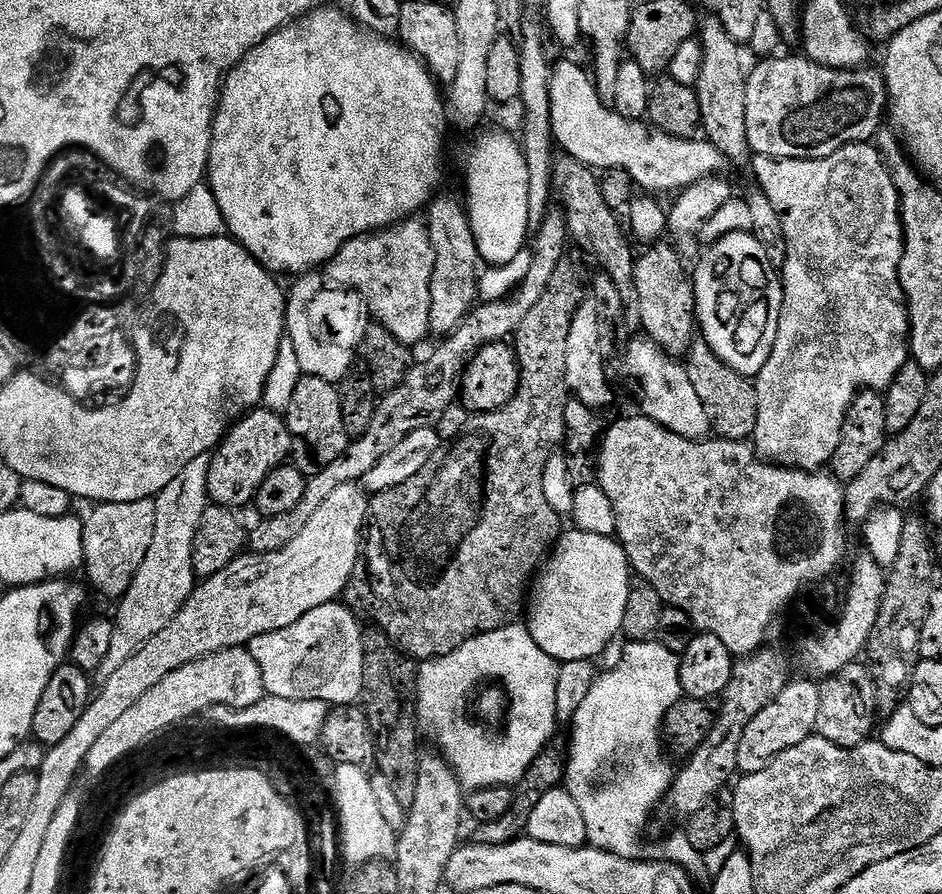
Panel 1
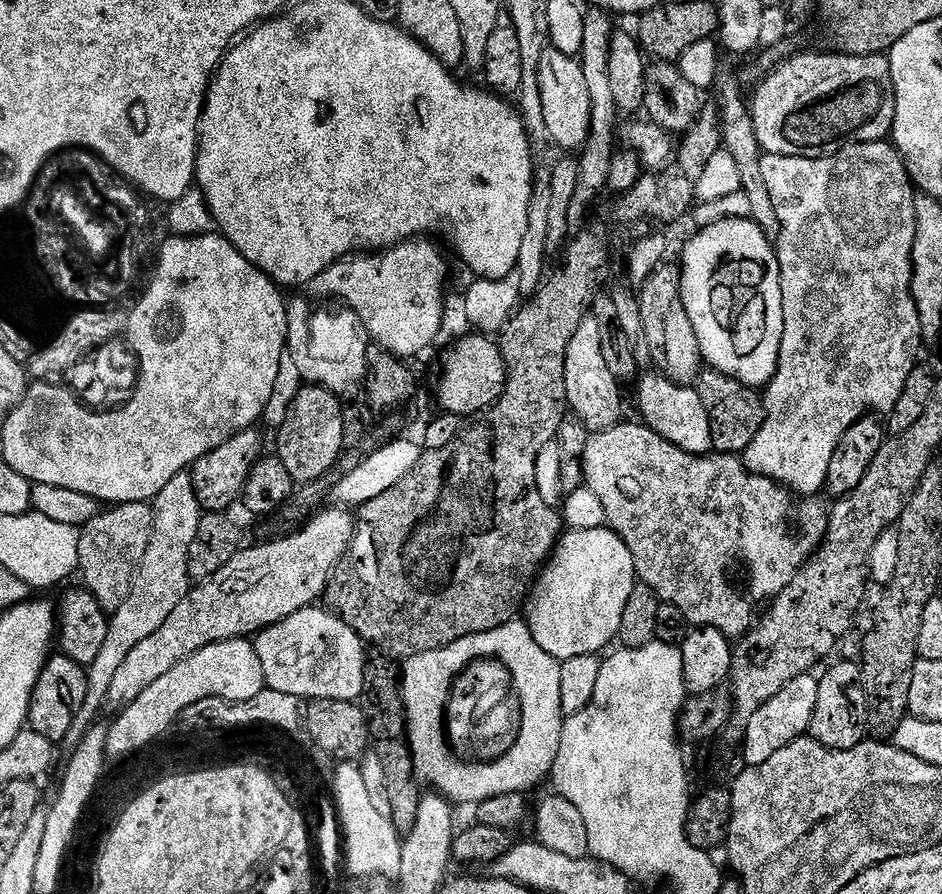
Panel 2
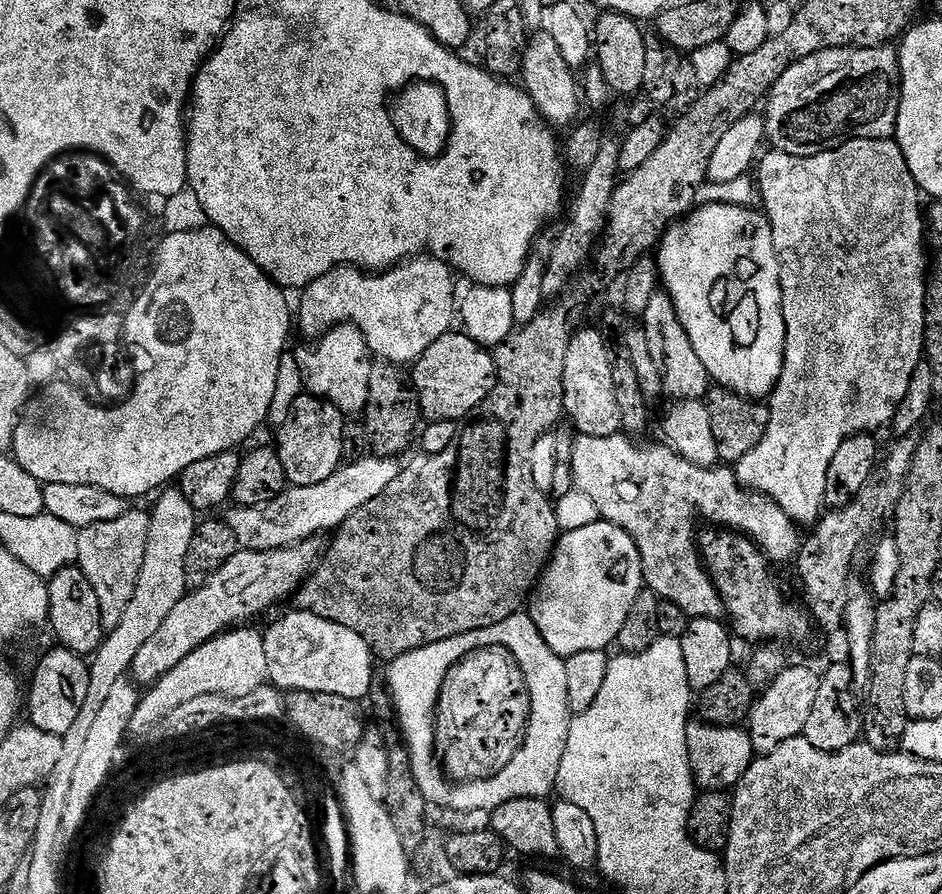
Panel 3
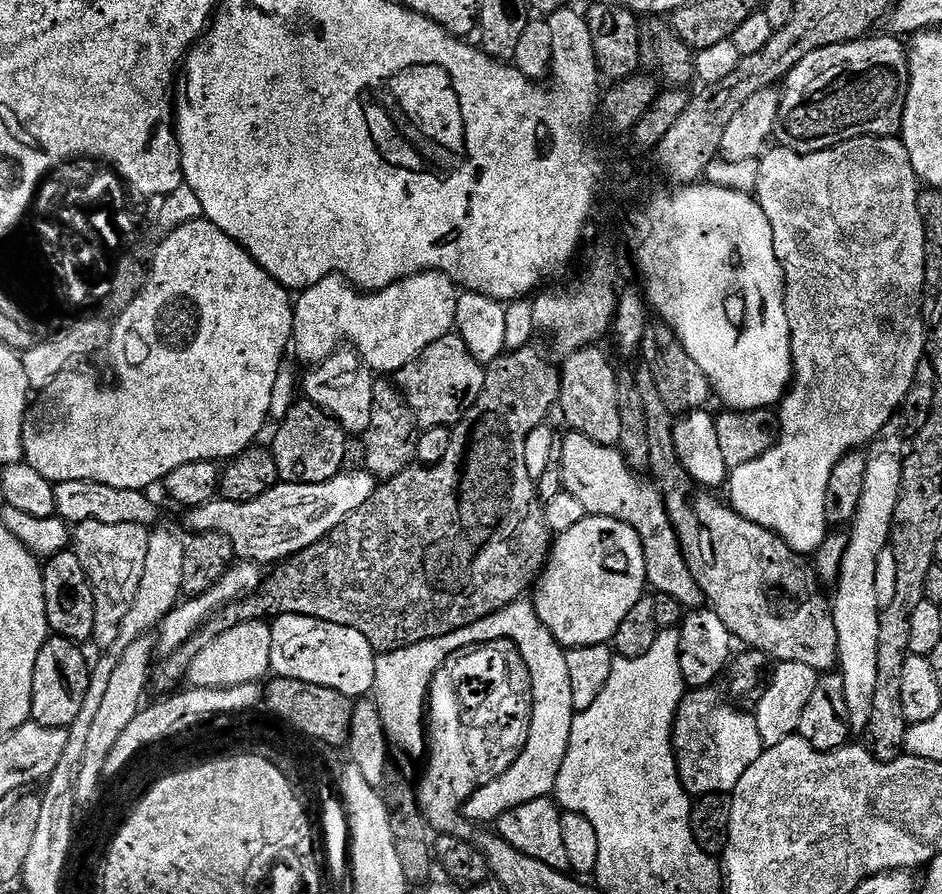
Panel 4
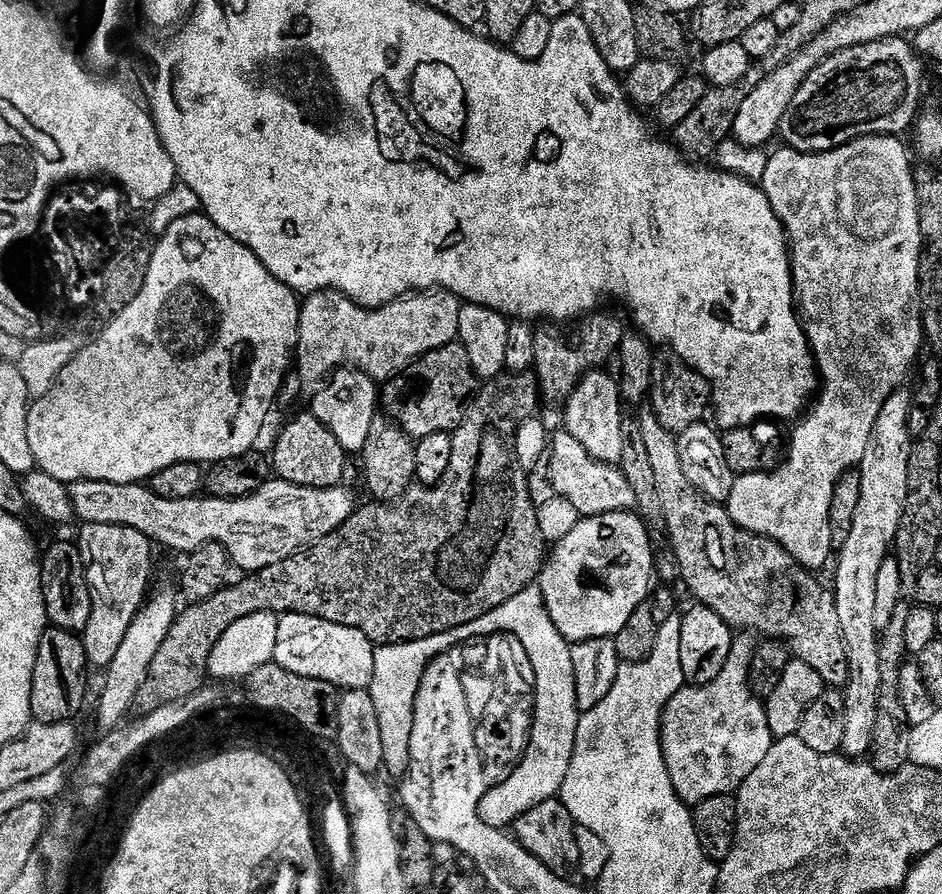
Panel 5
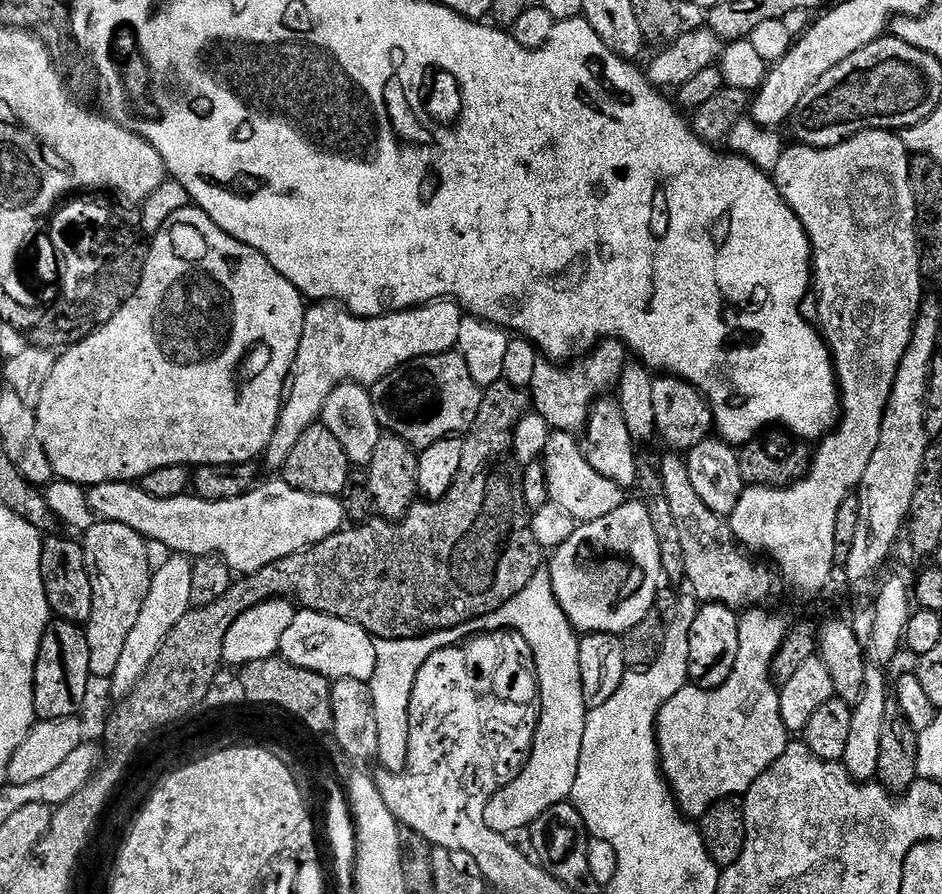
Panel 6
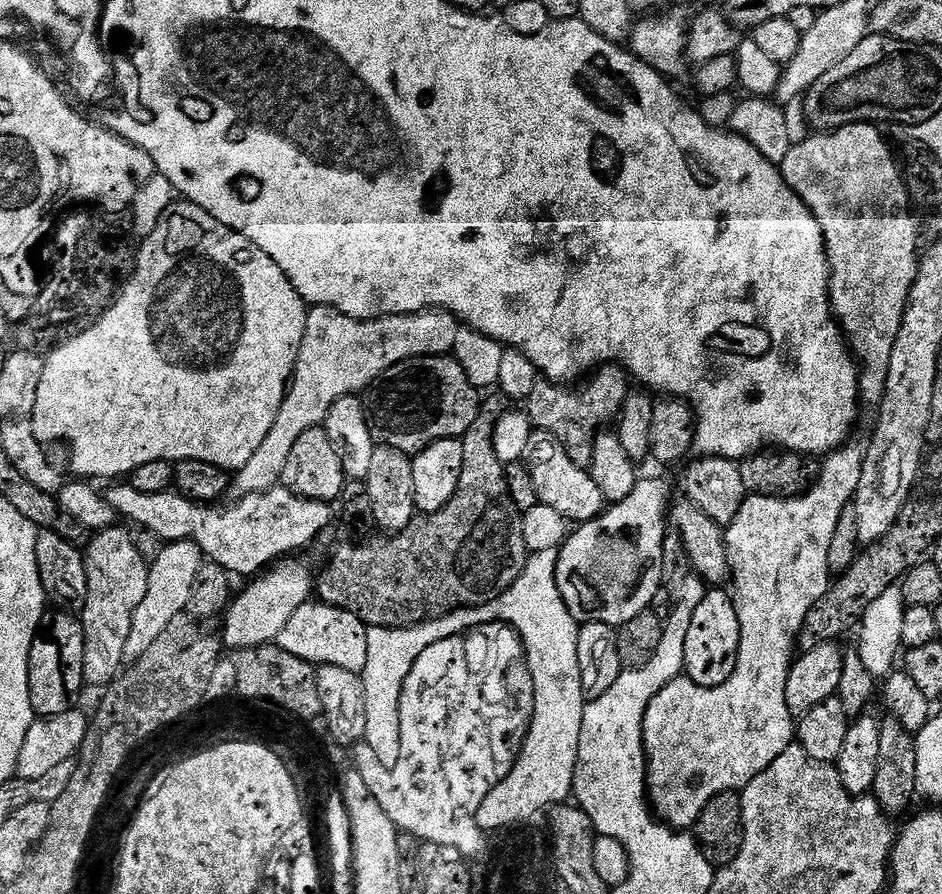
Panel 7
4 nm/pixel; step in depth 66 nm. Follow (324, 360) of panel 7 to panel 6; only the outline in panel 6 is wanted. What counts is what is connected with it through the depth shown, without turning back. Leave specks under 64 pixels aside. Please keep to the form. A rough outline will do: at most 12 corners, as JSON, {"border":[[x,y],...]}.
{"border":[[451,298],[385,316],[313,303],[266,449],[283,469],[337,384],[453,351]]}

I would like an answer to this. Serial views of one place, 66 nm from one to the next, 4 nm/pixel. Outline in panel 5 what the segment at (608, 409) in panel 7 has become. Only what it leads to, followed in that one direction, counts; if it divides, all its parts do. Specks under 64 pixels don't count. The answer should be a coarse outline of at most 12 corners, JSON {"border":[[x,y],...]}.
{"border":[[597,310],[573,332],[535,329],[532,368],[545,401],[617,355],[625,334]]}

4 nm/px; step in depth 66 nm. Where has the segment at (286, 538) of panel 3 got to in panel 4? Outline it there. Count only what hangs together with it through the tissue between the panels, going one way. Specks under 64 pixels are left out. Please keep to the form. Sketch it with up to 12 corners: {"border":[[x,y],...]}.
{"border":[[367,470],[281,482],[187,513],[240,560],[272,566],[317,544],[375,494]]}

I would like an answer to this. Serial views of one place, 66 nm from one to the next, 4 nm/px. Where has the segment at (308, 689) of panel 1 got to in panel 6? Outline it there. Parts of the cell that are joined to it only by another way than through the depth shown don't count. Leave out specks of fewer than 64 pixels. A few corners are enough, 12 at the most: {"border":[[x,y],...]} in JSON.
{"border":[[300,610],[279,655],[329,681],[371,681],[376,640],[362,626]]}

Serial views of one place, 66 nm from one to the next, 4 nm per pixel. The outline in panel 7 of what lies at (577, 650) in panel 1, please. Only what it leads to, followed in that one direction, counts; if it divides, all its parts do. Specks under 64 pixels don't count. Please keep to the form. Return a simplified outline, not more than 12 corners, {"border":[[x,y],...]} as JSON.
{"border":[[670,498],[585,520],[556,581],[580,624],[649,611],[663,578]]}

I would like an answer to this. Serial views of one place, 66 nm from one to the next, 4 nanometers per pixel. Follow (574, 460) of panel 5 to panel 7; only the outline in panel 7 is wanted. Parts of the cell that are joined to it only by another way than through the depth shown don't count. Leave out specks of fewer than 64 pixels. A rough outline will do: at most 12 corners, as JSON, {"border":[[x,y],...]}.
{"border":[[533,431],[526,467],[540,503],[595,520],[604,495],[548,432]]}

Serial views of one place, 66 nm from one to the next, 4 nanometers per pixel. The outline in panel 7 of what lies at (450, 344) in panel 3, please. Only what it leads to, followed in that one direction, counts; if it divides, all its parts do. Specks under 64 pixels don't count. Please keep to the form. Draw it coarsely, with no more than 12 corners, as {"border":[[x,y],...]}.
{"border":[[451,354],[386,370],[362,399],[377,445],[463,438],[481,393]]}

